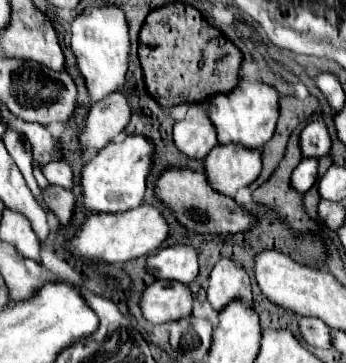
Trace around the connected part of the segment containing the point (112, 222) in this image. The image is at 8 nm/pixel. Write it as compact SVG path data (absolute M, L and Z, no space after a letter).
M142 202L138 208L132 208L128 212L100 212L92 214L78 230L78 234L66 244L70 252L76 256L82 256L84 260L106 260L106 262L128 262L132 258L150 254L156 250L168 236L168 222L162 216L162 212L152 206Z

